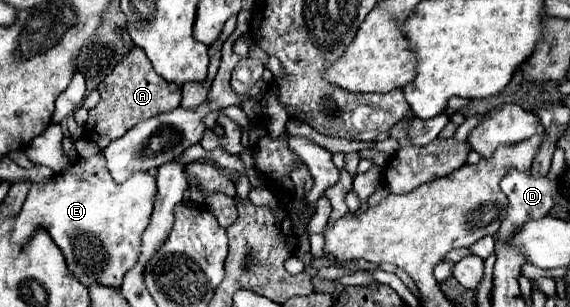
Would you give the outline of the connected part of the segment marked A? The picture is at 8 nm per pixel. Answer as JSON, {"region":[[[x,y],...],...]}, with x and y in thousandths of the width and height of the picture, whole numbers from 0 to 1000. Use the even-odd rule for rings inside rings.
{"region":[[[240,150],[230,156],[230,169],[202,215],[202,228],[174,274],[170,293],[177,326],[163,358],[156,358],[156,384],[149,397],[149,450],[163,456],[177,489],[188,482],[202,450],[212,450],[219,430],[226,430],[244,391],[296,365],[318,339],[318,280],[272,241],[261,189]]]}

